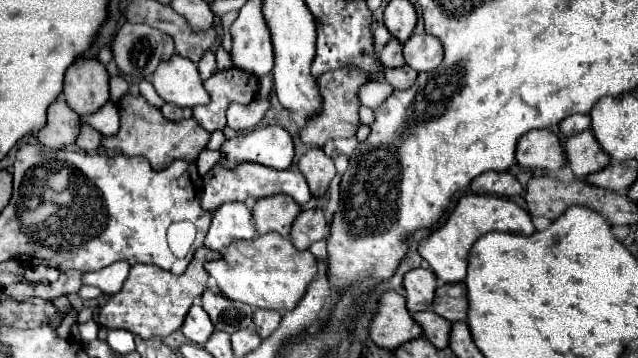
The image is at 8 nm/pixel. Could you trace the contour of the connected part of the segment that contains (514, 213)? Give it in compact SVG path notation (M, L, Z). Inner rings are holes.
M464 194L457 202L455 210L451 212L451 216L447 218L447 222L437 232L433 232L425 242L419 244L419 254L429 262L431 270L441 282L445 284L463 282L467 274L469 248L479 236L493 232L493 230L517 232L517 234L529 236L535 232L535 226L531 222L531 216L511 200L492 194Z

